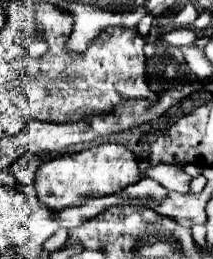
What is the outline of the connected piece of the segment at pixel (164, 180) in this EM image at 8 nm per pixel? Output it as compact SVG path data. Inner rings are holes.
M160 163L156 167L150 167L146 177L158 181L162 187L166 187L168 191L178 191L178 193L188 193L190 191L190 175L184 173L184 169L176 167L176 165L166 165Z

